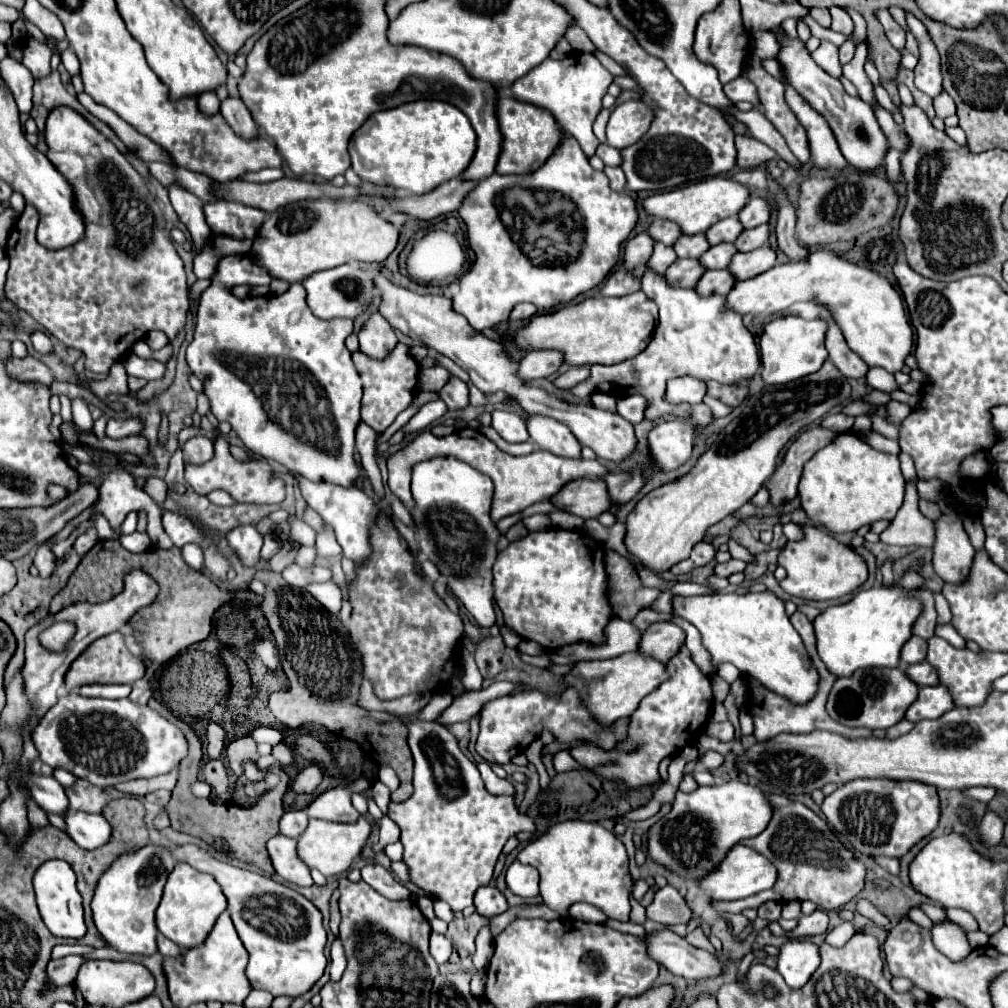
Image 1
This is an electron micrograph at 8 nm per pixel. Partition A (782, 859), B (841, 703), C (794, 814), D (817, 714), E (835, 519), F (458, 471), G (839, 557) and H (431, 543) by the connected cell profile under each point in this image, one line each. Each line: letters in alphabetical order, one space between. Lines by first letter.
A C
B
D
E
F H
G

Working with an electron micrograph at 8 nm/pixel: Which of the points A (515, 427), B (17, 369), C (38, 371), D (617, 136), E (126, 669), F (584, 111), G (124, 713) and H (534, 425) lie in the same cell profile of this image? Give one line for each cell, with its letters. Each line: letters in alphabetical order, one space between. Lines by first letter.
A
B C
D
E
F
G
H

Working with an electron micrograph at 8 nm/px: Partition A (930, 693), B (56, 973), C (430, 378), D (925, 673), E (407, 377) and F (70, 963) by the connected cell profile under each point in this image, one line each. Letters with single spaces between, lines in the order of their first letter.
A
B F
C
D
E

